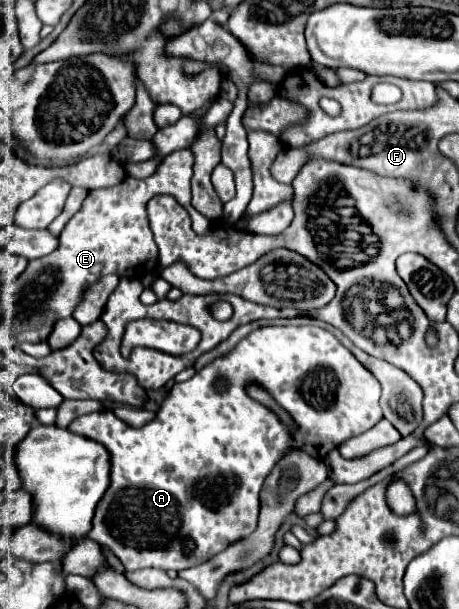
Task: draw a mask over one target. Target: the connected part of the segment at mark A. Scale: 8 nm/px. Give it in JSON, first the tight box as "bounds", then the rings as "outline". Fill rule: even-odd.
{"bounds":[69,325,383,571],"outline":[[[291,325],[261,327],[239,341],[229,355],[215,359],[195,373],[193,379],[175,383],[161,403],[157,417],[147,425],[131,427],[109,409],[87,413],[69,425],[69,431],[105,445],[111,455],[111,483],[97,505],[89,537],[113,551],[127,571],[147,567],[181,571],[195,567],[255,531],[261,483],[287,449],[295,447],[317,459],[325,459],[329,451],[349,437],[371,429],[383,417],[379,395],[381,387],[375,375],[371,375],[329,331]],[[247,381],[257,381],[265,387],[275,401],[291,413],[299,429],[289,431],[265,405],[253,401],[245,393]],[[217,383],[225,383],[227,387],[219,389]]]}

